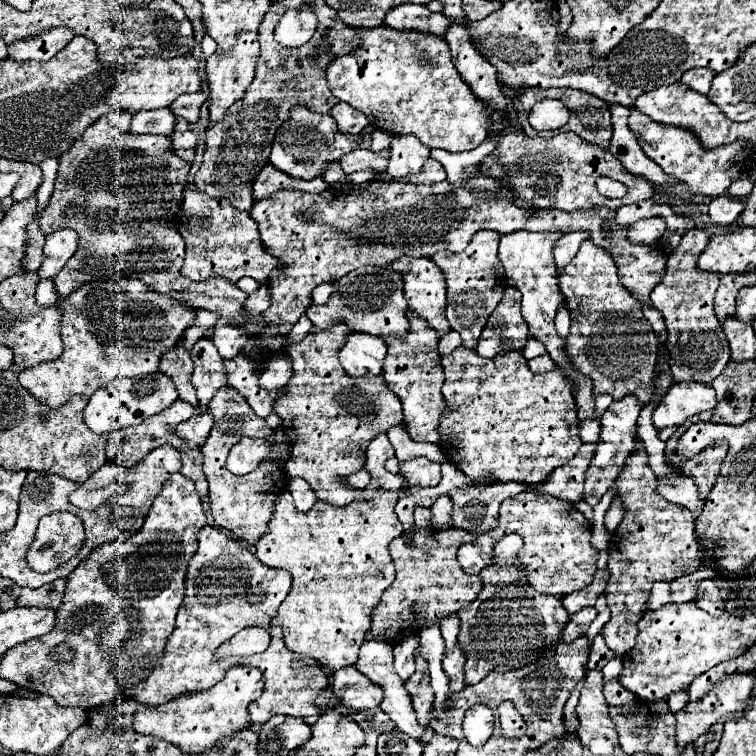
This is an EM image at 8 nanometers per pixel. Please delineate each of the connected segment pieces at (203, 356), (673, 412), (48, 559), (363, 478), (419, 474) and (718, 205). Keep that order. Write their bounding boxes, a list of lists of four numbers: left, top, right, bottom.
[[191,339,227,413],[653,383,715,429],[31,513,83,571],[345,469,369,489],[399,457,441,487],[709,195,745,225]]

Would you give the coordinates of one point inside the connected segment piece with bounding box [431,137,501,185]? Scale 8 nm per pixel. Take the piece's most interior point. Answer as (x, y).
(457, 166)

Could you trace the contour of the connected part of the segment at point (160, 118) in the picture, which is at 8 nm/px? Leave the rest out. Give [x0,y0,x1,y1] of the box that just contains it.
[131,109,175,135]

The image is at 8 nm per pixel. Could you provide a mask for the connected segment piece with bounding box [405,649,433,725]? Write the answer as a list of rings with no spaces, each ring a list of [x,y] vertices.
[[[419,649],[415,651],[417,671],[405,681],[405,687],[413,699],[413,709],[417,711],[417,719],[421,725],[429,725],[431,721],[431,707],[433,707],[433,689],[429,683],[429,665],[421,657]]]

